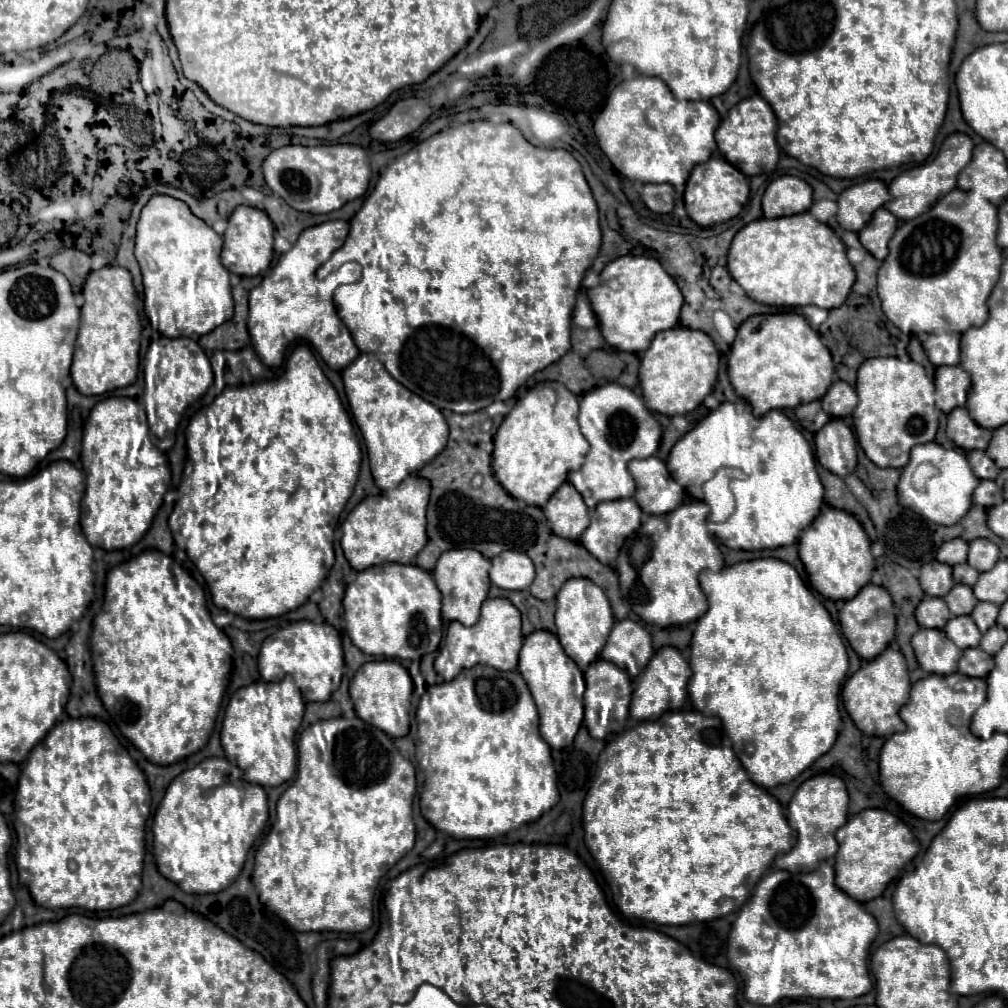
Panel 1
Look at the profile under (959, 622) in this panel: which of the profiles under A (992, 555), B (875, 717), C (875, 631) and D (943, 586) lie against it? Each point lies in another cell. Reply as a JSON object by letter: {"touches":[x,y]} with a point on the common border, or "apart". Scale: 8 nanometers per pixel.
{"A":"apart","B":"apart","C":"apart","D":"apart"}

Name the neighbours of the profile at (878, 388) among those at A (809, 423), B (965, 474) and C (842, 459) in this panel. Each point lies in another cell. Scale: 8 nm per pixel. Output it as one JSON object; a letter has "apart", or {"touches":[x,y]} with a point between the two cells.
{"A":"apart","B":{"touches":[912,448]},"C":{"touches":[855,436]}}

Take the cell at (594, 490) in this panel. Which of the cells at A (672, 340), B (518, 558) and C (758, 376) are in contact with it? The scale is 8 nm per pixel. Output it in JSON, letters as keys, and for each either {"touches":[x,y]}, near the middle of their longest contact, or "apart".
{"A":{"touches":[644,399]},"B":"apart","C":"apart"}

